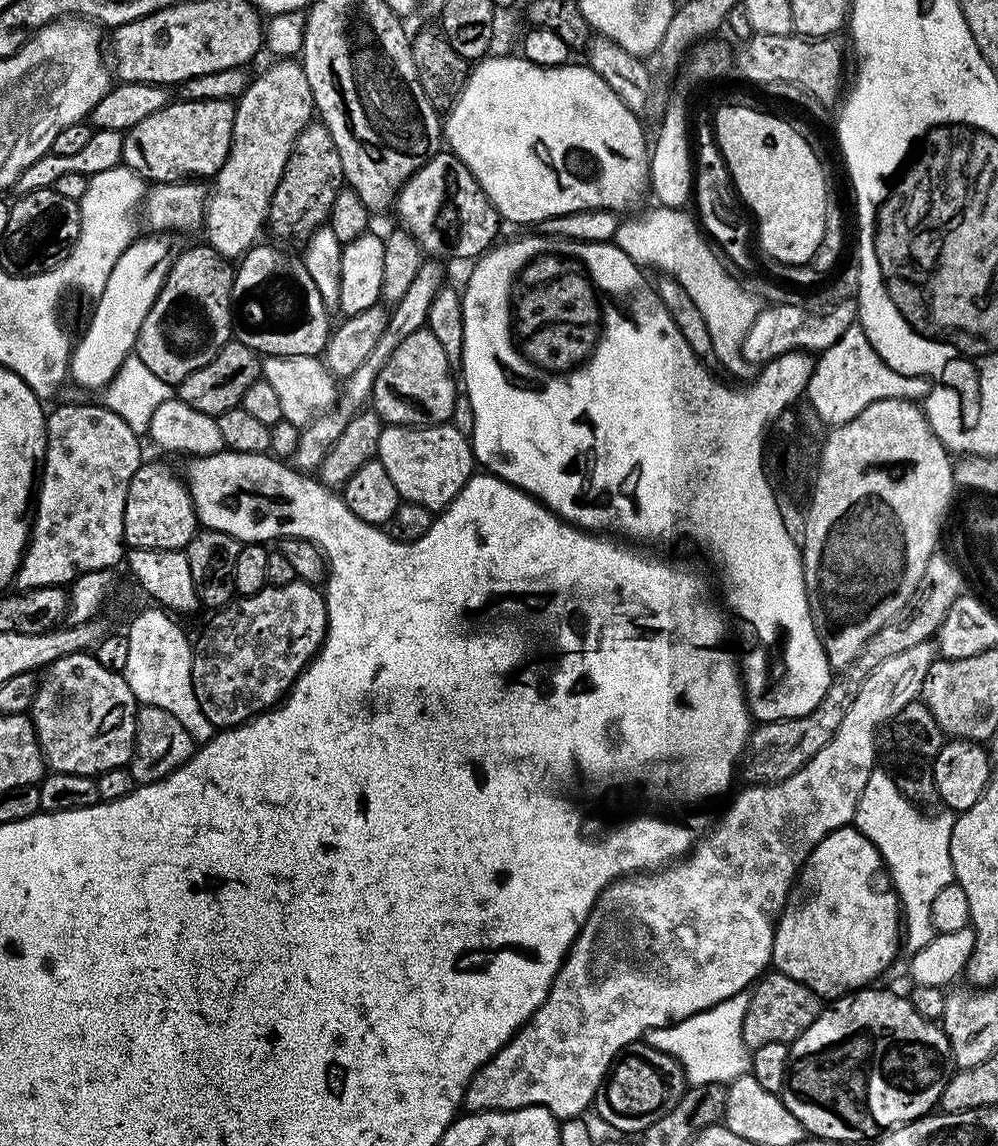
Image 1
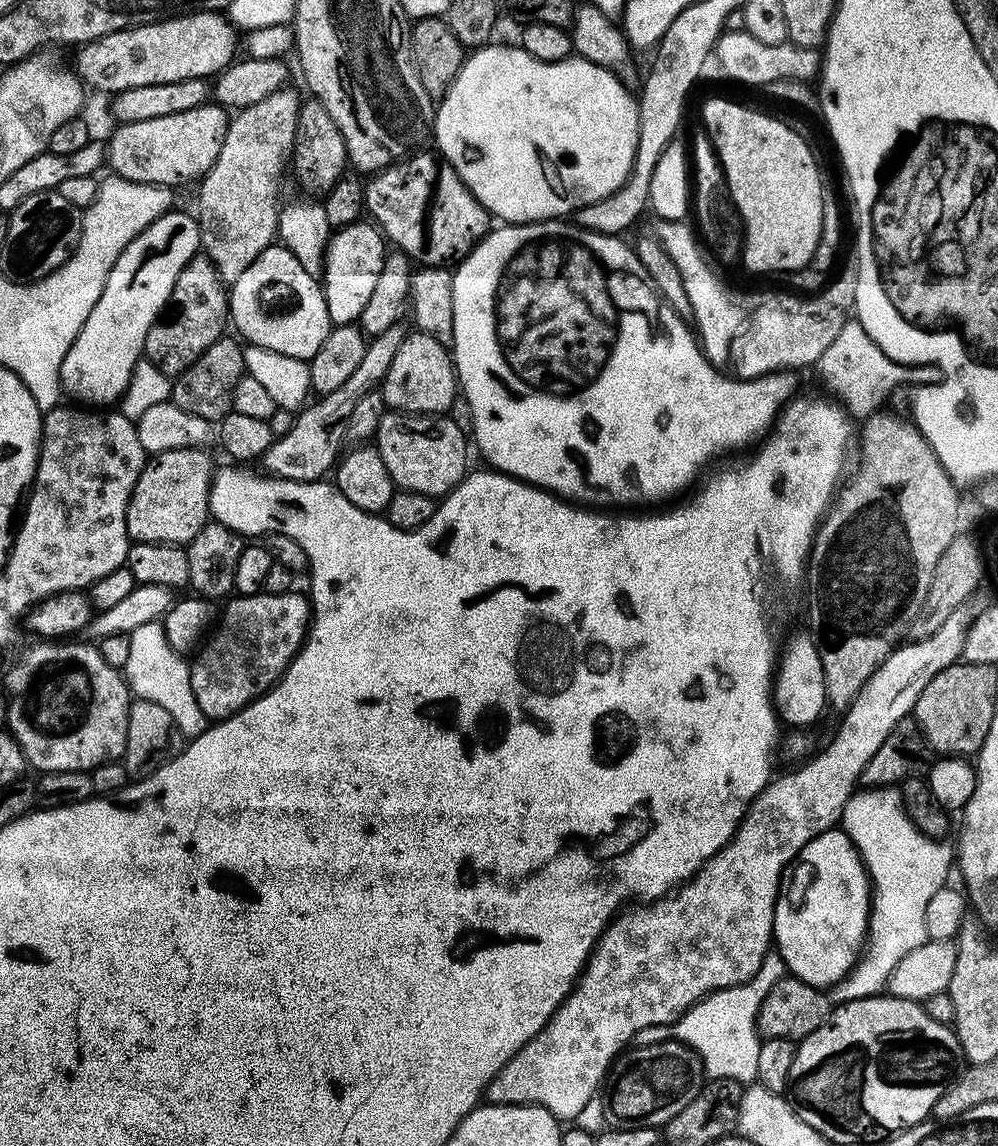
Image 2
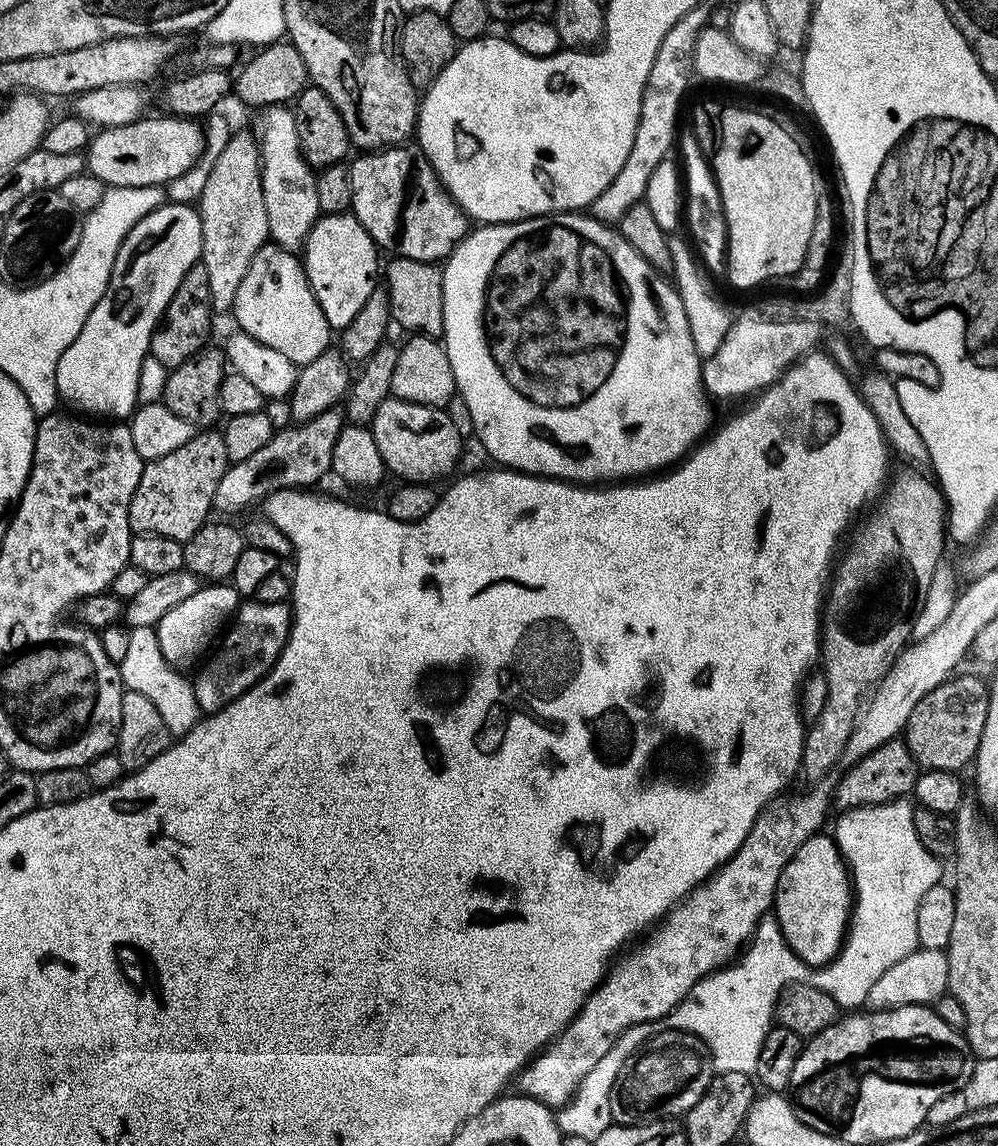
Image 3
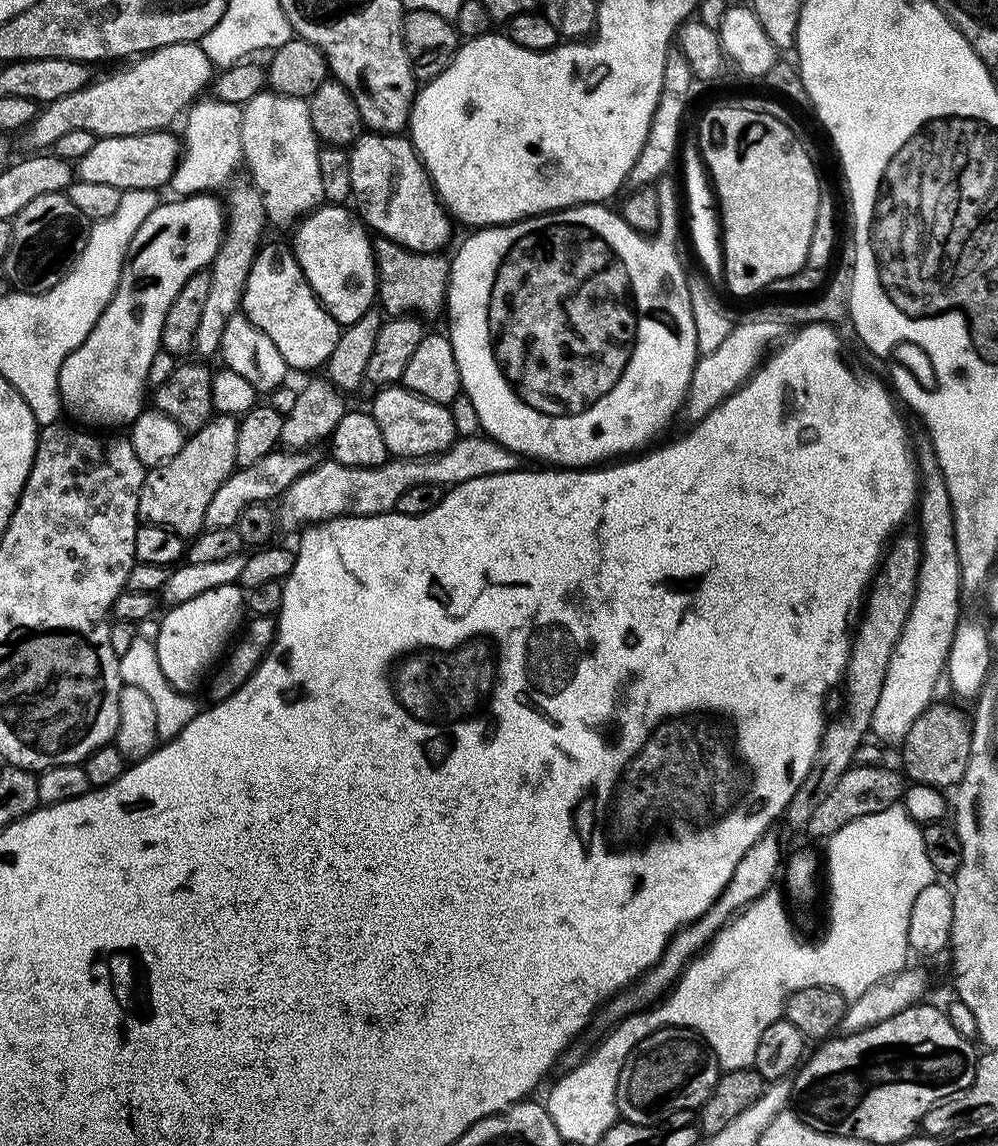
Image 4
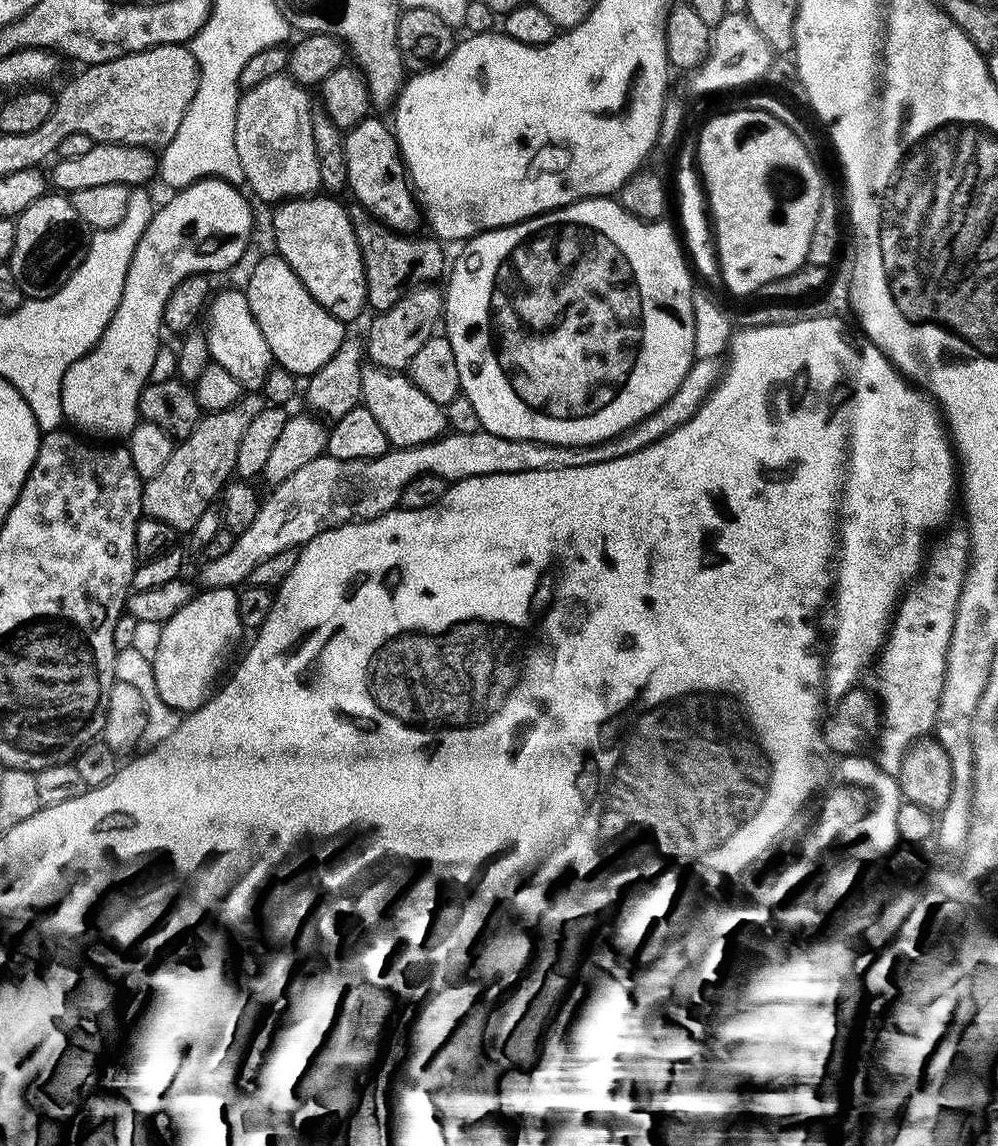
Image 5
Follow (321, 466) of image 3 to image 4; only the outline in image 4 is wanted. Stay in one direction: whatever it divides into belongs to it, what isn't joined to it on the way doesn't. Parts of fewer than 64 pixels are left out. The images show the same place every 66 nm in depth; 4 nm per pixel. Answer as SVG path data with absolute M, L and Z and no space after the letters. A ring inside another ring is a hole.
M275 450L266 454L264 458L258 458L258 462L254 462L254 466L246 466L245 468L237 468L231 476L226 477L218 486L218 490L214 490L214 498L210 498L210 506L206 509L206 518L204 519L205 528L235 528L236 519L240 517L240 511L246 504L259 504L261 502L272 502L272 499L283 497L288 491L290 485L298 478L302 478L311 468L316 467L318 457L312 450Z

